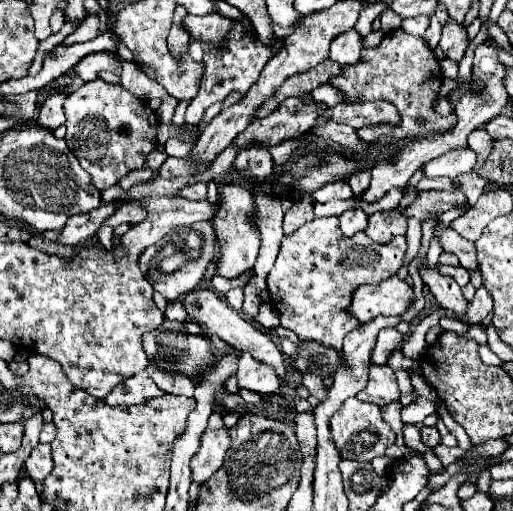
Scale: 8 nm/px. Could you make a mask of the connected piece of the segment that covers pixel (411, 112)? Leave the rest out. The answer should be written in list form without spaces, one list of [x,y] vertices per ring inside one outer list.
[[[394,29],[384,35],[378,47],[368,47],[362,53],[362,59],[350,67],[342,67],[340,75],[330,77],[330,85],[344,93],[346,103],[364,103],[384,99],[390,101],[400,115],[400,123],[390,127],[390,123],[382,123],[378,127],[362,127],[356,129],[356,135],[366,143],[376,145],[396,145],[404,139],[416,139],[430,133],[444,133],[456,125],[456,115],[450,113],[442,117],[436,113],[434,103],[438,99],[442,87],[442,71],[434,51],[422,37],[408,35],[402,29]]]

